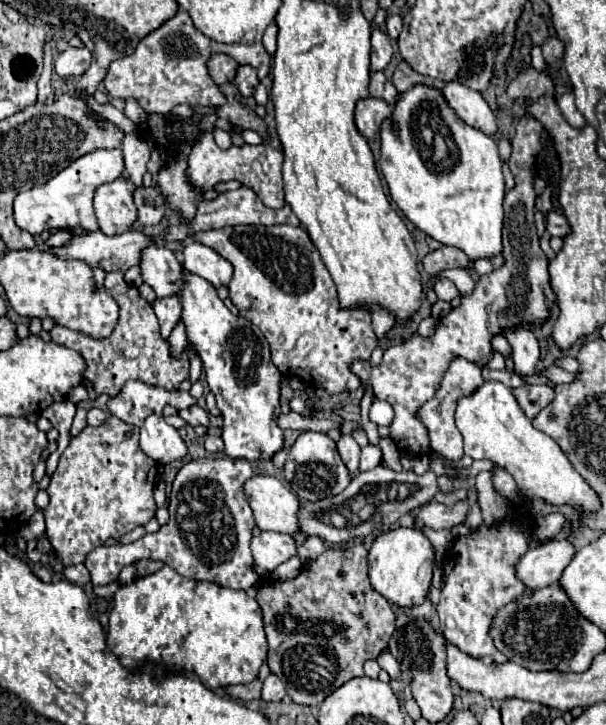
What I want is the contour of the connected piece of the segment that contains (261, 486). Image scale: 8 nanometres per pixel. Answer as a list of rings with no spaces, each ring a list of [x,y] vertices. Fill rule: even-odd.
[[[258,474],[244,482],[244,494],[260,530],[298,532],[298,498],[274,476]]]

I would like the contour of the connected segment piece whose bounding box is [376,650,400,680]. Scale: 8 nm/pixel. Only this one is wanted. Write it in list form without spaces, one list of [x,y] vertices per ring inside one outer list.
[[[384,650],[376,660],[378,660],[380,668],[386,670],[388,676],[390,676],[392,680],[398,680],[398,678],[400,678],[400,662],[398,662],[388,650]]]

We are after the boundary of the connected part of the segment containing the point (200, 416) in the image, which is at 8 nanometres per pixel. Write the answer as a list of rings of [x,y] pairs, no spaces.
[[[190,406],[190,408],[186,408],[186,410],[180,410],[178,412],[190,426],[198,426],[198,424],[202,424],[202,426],[210,426],[210,418],[208,418],[208,412],[204,410],[204,408],[200,408],[200,406]]]

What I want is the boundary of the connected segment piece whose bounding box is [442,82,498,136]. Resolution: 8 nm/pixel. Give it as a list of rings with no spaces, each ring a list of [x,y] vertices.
[[[448,82],[446,88],[442,88],[442,94],[448,100],[450,108],[466,124],[470,124],[476,130],[482,130],[488,136],[494,136],[498,132],[496,116],[480,92],[470,90],[460,82]]]

